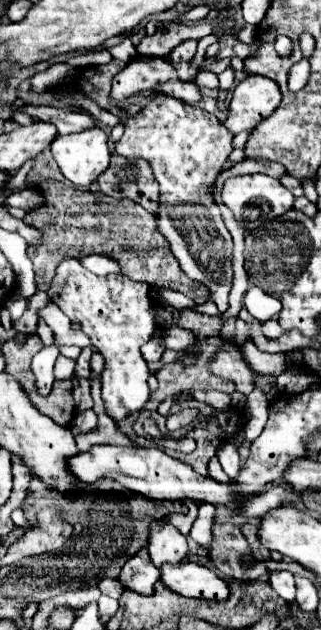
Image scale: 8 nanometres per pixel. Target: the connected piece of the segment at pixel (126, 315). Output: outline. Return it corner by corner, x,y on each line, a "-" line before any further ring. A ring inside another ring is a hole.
65,259
57,267
57,275
47,293
69,319
83,325
81,331
91,337
93,345
105,357
105,371
101,373
101,397
105,401
107,415
113,421
121,421
131,413
141,411
149,401
149,371
139,347
159,331
155,327
155,299
151,295
151,287
123,275
97,277
77,259

